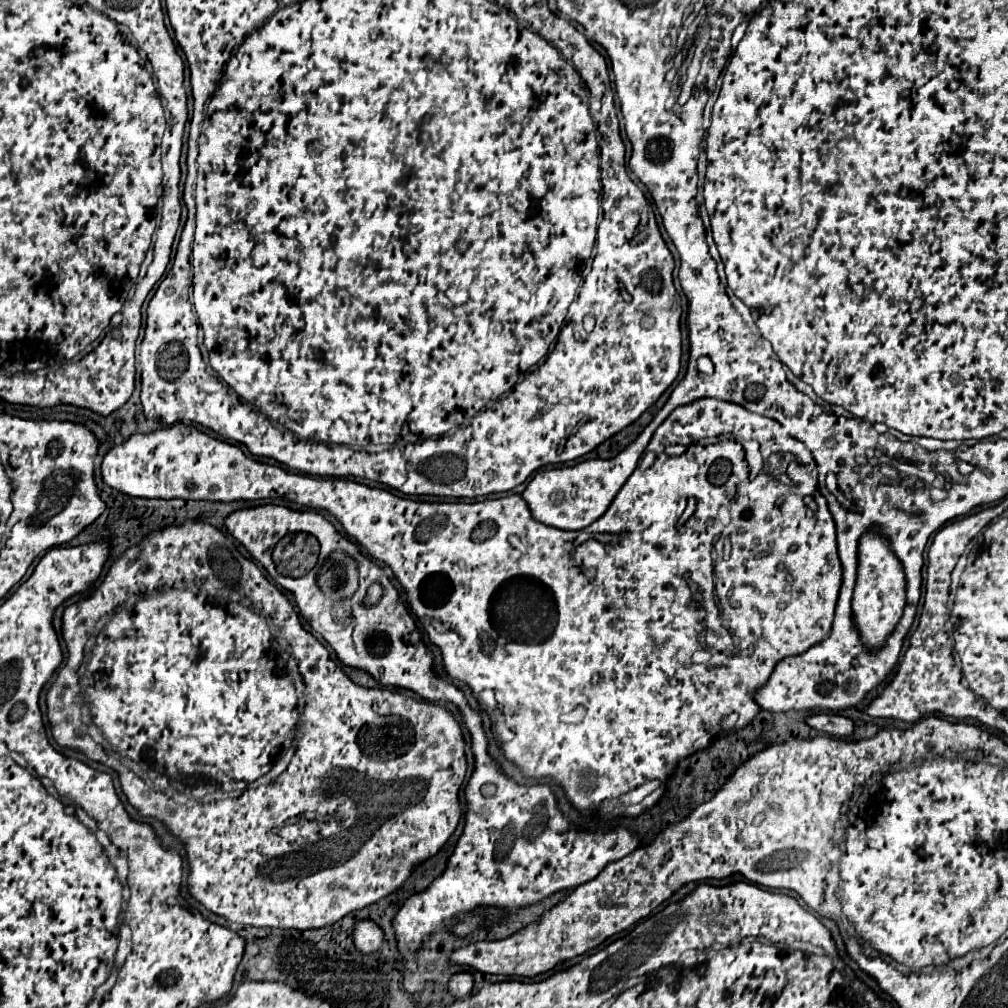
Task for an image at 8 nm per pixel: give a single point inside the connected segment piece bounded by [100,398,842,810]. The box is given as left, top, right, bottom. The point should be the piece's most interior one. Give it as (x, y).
(551, 630)

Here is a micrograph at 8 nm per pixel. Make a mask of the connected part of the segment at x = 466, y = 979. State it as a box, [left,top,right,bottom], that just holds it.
[448,972,474,998]

